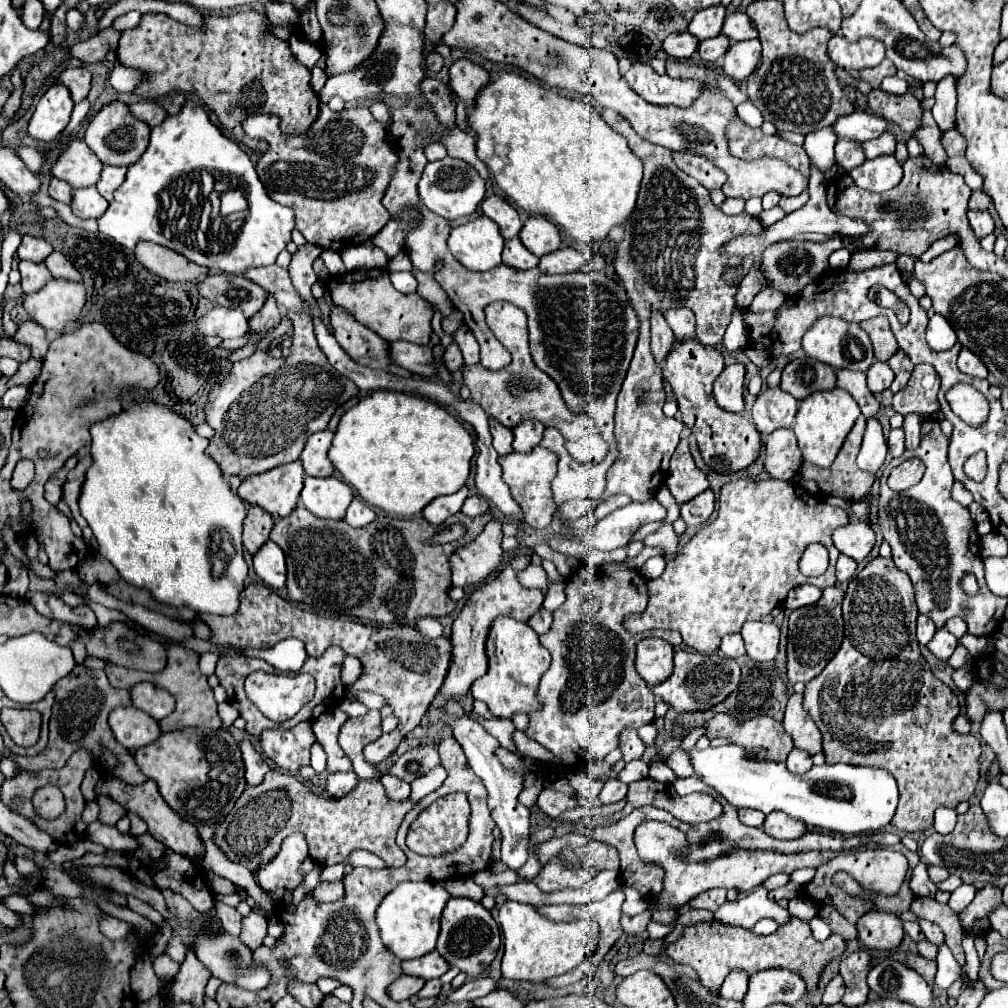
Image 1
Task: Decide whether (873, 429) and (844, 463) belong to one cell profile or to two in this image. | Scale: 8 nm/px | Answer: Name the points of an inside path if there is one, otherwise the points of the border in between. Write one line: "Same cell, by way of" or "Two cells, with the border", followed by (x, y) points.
Two cells, with the border (866, 419), (865, 433), (856, 459), (856, 463), (859, 465), (859, 468), (861, 470), (864, 470), (865, 472), (875, 475)

